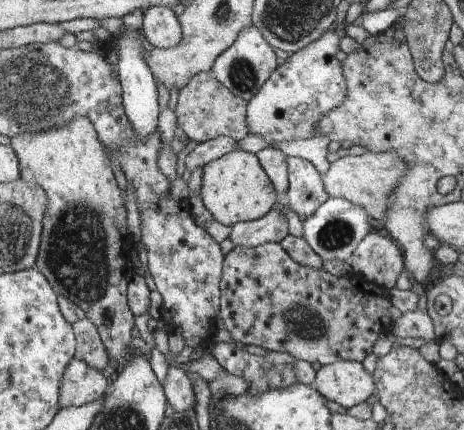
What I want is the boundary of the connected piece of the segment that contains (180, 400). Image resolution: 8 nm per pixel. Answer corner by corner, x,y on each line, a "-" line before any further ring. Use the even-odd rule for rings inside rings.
169,367
163,384
166,384
167,400
174,412
187,412
195,405
195,394
185,367

